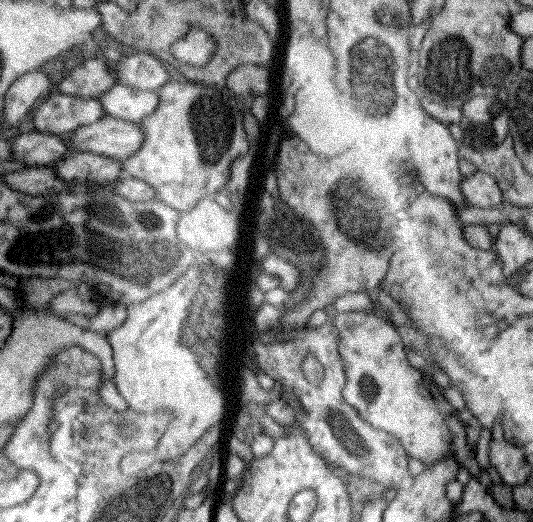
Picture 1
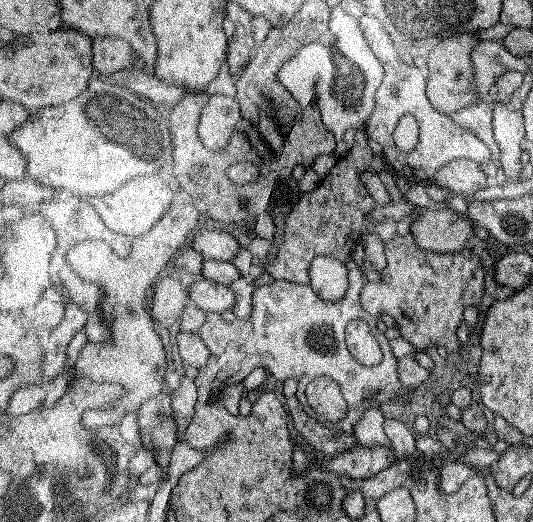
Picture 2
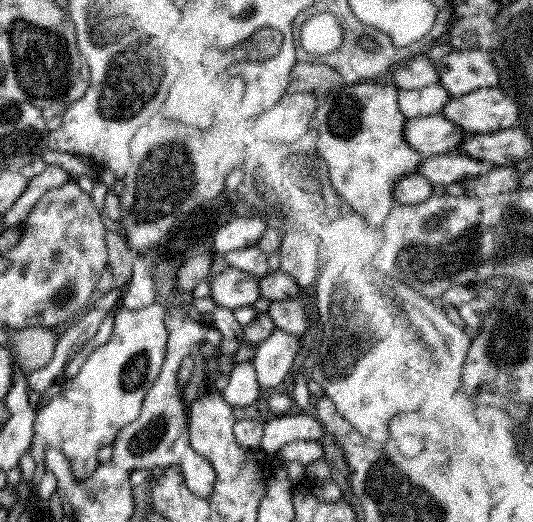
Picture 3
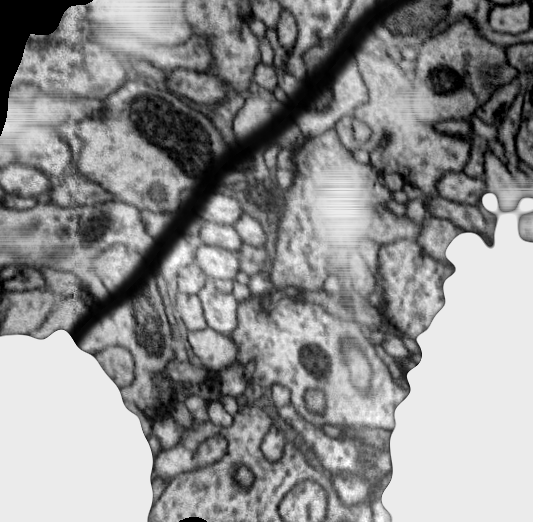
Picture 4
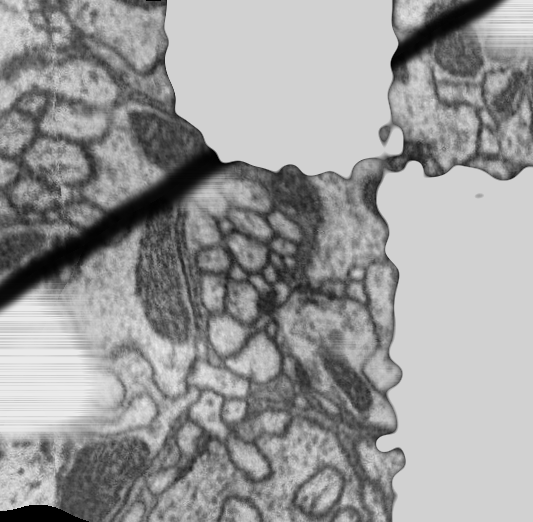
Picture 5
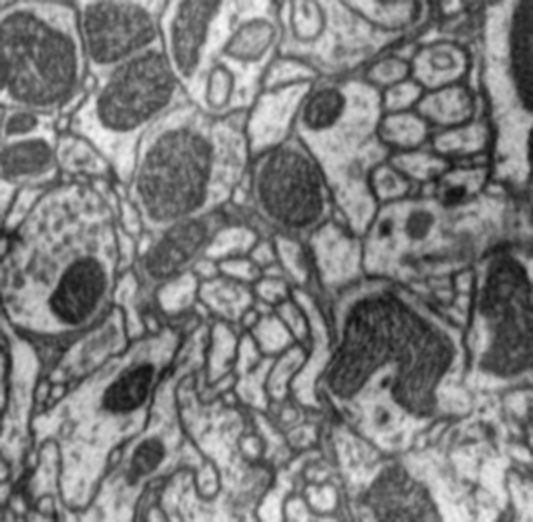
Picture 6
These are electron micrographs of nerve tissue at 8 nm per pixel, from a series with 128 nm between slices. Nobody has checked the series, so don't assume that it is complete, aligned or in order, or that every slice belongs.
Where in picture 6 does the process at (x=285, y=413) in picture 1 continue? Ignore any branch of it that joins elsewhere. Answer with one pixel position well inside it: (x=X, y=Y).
(x=251, y=370)

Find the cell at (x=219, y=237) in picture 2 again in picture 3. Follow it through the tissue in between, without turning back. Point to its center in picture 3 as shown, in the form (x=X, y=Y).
(x=244, y=233)

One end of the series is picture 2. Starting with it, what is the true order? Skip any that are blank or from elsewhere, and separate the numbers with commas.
2, 4, 5, 1, 3, 6

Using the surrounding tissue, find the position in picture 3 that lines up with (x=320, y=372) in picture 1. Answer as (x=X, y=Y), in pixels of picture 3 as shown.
(x=182, y=359)

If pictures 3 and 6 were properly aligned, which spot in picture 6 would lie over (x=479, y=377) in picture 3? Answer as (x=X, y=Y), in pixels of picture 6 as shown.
(x=473, y=369)

